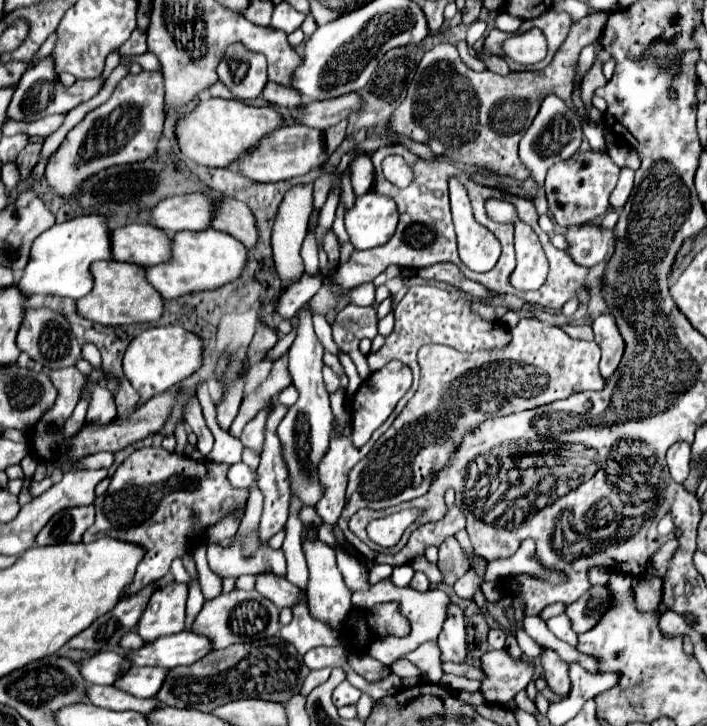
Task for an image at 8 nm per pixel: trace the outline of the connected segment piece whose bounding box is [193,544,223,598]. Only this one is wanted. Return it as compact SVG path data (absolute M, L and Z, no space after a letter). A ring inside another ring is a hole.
M203 544L193 552L193 558L195 558L195 564L197 564L199 584L201 584L201 590L203 590L205 598L215 598L215 596L221 594L221 590L223 590L223 580L221 580L219 574L215 574L215 572L209 568L207 558L205 558L205 546L203 546Z

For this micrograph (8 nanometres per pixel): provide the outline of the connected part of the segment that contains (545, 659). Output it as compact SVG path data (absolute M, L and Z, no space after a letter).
M543 648L541 654L541 664L543 664L543 674L547 678L547 684L553 692L567 696L571 682L569 682L569 664L559 658L559 654L551 648Z

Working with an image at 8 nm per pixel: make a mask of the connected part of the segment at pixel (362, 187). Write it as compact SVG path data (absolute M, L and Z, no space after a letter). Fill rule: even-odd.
M355 154L351 158L349 174L351 174L353 192L357 196L371 192L371 188L373 188L373 164L371 164L371 158L367 154Z

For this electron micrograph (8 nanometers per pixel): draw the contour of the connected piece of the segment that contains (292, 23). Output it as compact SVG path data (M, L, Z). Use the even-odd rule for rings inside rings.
M281 2L281 4L275 6L271 26L273 26L273 28L281 28L281 30L285 30L285 32L289 34L289 32L297 30L303 20L305 20L305 14L297 12L297 10L291 8L287 2Z

